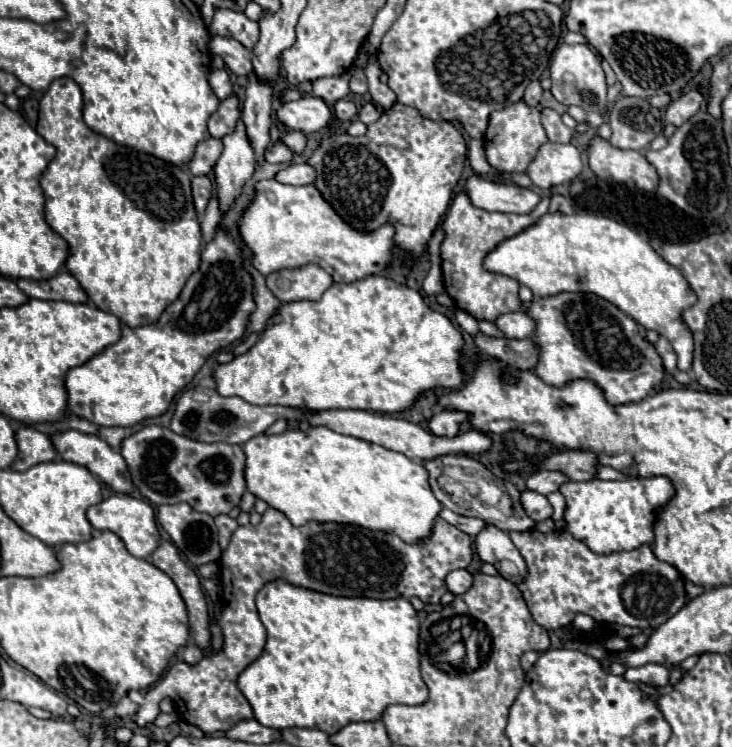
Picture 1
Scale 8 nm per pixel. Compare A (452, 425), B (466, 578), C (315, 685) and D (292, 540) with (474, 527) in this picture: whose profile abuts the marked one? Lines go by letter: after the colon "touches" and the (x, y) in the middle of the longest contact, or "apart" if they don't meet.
A: apart
B: apart
C: apart
D: touches (455, 526)

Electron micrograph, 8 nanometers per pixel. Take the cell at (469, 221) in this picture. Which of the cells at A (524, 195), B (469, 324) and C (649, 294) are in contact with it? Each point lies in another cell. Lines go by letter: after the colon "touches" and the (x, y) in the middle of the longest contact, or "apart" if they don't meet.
A: touches (500, 211)
B: touches (468, 313)
C: touches (500, 243)

